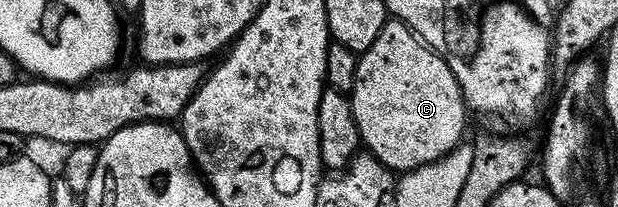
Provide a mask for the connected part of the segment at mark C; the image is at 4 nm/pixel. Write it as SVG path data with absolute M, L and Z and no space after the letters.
M388 19L381 34L377 34L377 42L373 42L373 46L369 46L369 50L359 56L357 78L349 95L362 147L396 174L411 172L441 159L458 148L464 139L463 127L467 124L469 109L457 78L445 61L432 48L427 47L402 20Z

